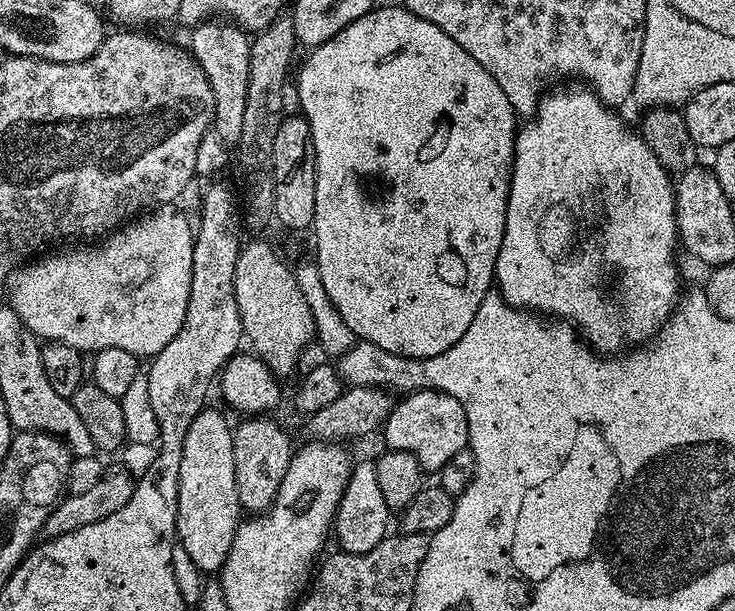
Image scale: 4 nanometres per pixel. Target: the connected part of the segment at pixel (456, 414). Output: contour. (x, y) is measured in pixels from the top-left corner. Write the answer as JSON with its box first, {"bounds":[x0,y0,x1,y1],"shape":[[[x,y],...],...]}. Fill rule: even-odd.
{"bounds":[382,390,468,474],"shape":[[[412,390],[404,401],[393,403],[392,413],[382,425],[387,447],[406,450],[418,458],[420,467],[436,474],[446,462],[468,448],[468,423],[462,402],[445,392],[435,390]]]}

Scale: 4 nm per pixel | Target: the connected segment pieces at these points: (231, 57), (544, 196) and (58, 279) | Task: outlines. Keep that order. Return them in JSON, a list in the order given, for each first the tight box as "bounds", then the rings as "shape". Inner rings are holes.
[{"bounds":[191,18,252,146],"shape":[[[213,18],[191,29],[191,55],[202,66],[214,94],[211,131],[218,134],[225,146],[239,145],[242,138],[242,121],[246,111],[246,86],[250,74],[252,45],[249,33],[224,18]]]},{"bounds":[494,86,681,354],"shape":[[[584,86],[576,87],[580,88],[572,88],[569,92],[556,92],[553,96],[545,95],[536,105],[536,114],[531,121],[532,128],[521,127],[516,133],[516,153],[512,159],[512,181],[506,206],[506,226],[502,234],[502,246],[498,250],[494,284],[498,289],[499,298],[511,308],[527,310],[533,314],[555,314],[559,319],[575,325],[582,333],[583,339],[601,353],[616,354],[623,349],[620,347],[624,343],[633,343],[632,345],[637,343],[636,332],[651,333],[652,323],[655,320],[657,322],[667,320],[678,307],[678,297],[681,292],[680,284],[676,281],[676,275],[680,272],[679,266],[676,265],[676,248],[678,252],[676,190],[673,177],[662,166],[662,162],[654,158],[654,150],[646,146],[639,131],[632,129],[631,132],[624,125],[623,118],[616,113],[619,111],[603,104],[595,92]]]},{"bounds":[6,207,194,358],"shape":[[[157,207],[139,218],[127,221],[123,226],[117,228],[115,232],[108,233],[99,242],[85,243],[88,244],[85,248],[68,248],[65,252],[52,252],[49,256],[42,257],[37,264],[28,262],[19,268],[15,268],[8,275],[6,281],[6,287],[8,287],[6,303],[8,307],[14,310],[14,314],[18,314],[18,318],[22,318],[22,322],[31,330],[32,335],[41,341],[57,340],[58,342],[66,342],[66,346],[74,346],[81,354],[95,354],[102,350],[117,348],[118,350],[130,350],[130,354],[141,358],[154,357],[163,350],[166,342],[170,342],[170,338],[174,338],[174,334],[178,334],[178,330],[182,330],[182,322],[186,318],[186,306],[190,302],[193,239],[194,233],[178,207]]]}]

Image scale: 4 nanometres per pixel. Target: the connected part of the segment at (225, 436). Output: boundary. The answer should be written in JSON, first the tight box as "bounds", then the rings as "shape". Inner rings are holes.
{"bounds":[176,406,242,574],"shape":[[[206,406],[190,422],[182,446],[176,538],[188,560],[204,574],[216,574],[224,567],[234,542],[236,527],[242,523],[242,509],[234,478],[234,428],[220,412]]]}

